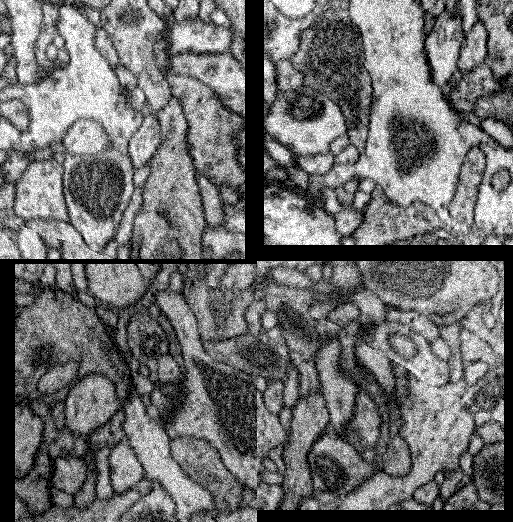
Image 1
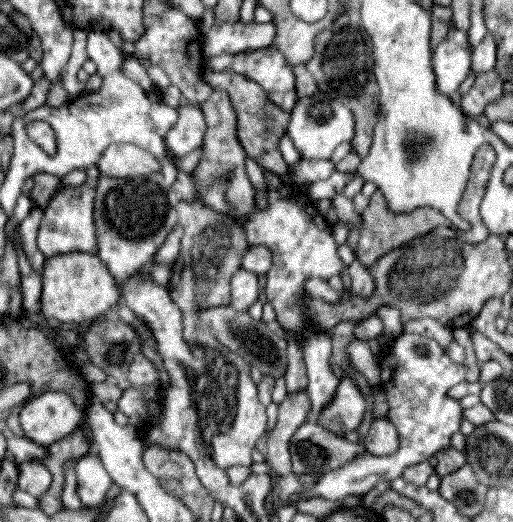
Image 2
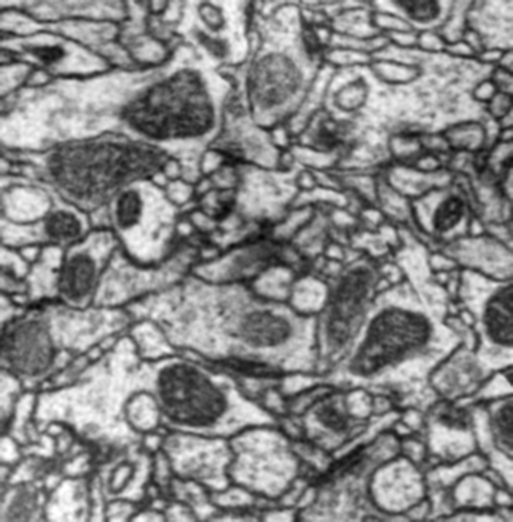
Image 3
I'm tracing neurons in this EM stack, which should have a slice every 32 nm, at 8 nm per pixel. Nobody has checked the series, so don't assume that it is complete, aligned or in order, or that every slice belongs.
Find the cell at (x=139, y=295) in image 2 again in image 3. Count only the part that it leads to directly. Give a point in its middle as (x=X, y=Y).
(x=424, y=323)

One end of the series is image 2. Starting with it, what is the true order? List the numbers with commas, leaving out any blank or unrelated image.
2, 1, 3

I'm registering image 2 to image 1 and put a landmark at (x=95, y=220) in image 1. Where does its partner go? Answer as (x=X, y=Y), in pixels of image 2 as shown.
(x=129, y=245)

